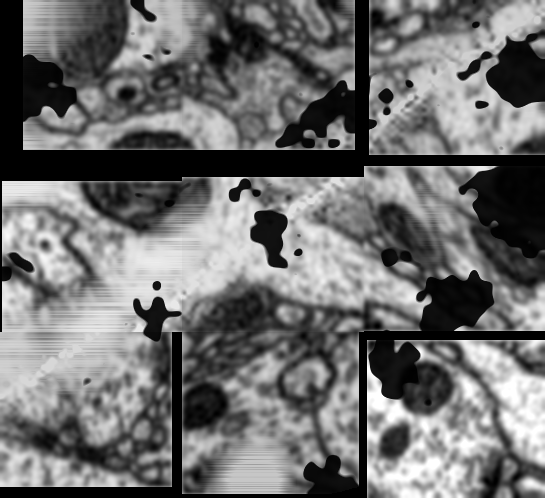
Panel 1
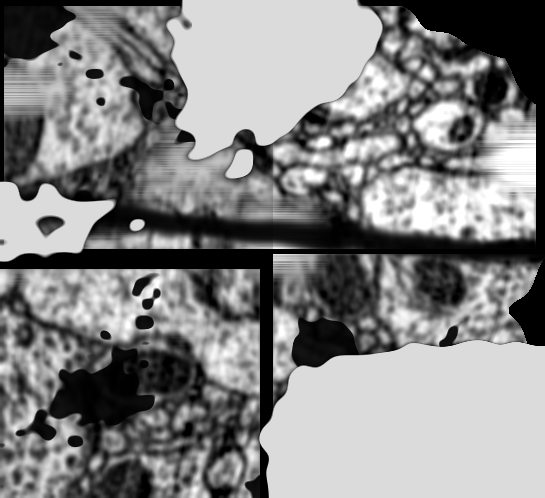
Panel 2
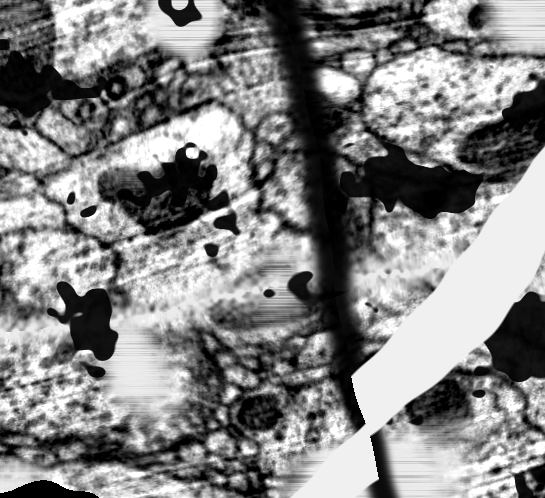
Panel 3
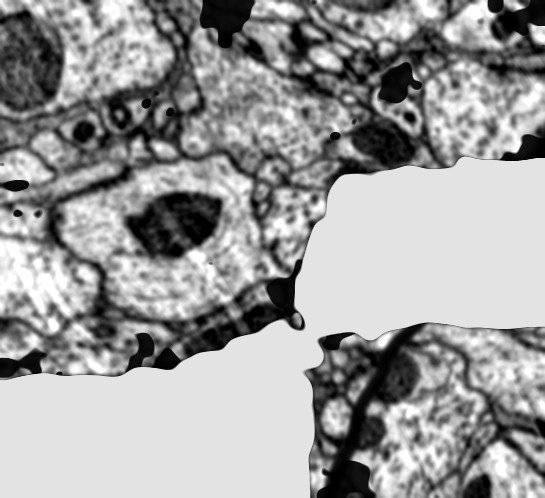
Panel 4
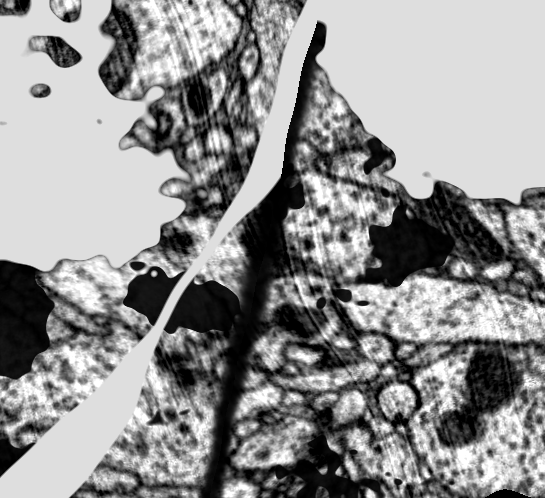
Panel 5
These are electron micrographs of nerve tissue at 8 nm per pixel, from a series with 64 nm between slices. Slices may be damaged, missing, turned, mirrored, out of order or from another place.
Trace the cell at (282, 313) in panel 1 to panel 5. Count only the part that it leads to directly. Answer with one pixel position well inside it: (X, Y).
(374, 346)

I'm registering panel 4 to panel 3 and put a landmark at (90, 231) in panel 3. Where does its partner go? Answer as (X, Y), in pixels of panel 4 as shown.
(61, 241)

